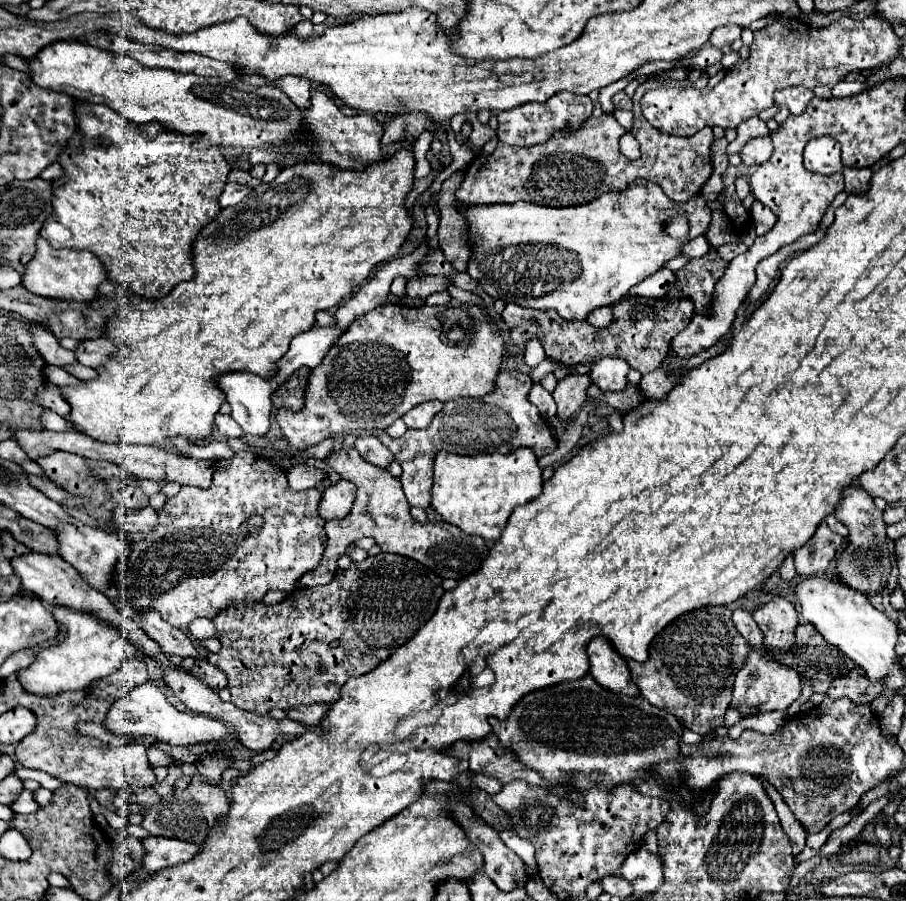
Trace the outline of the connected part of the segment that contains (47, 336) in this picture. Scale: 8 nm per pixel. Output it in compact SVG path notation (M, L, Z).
M29 325L31 335L33 335L33 345L45 359L45 361L54 366L63 367L71 363L77 363L73 351L64 349L59 345L56 339L47 329L43 329L39 325Z

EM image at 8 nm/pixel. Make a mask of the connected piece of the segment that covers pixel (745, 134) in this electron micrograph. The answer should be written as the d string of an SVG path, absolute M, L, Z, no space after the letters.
M753 117L745 123L741 123L736 129L737 137L734 141L729 143L727 147L728 155L740 153L742 147L753 137L763 137L763 135L769 135L769 129L765 125L765 121L761 121L759 117Z

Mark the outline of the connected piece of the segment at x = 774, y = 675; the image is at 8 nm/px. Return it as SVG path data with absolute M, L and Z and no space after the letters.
M735 609L731 621L735 623L737 631L741 633L741 637L747 641L747 645L751 647L745 665L741 667L741 671L735 675L735 683L733 683L733 701L731 701L731 709L739 711L743 717L747 715L755 715L755 713L763 713L763 711L783 711L787 709L793 701L799 699L801 695L801 677L795 669L779 663L765 647L763 647L763 637L761 631L757 629L757 623L753 621L751 613L747 613L745 609Z

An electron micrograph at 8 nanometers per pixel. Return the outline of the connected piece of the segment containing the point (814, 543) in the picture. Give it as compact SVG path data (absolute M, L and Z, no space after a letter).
M817 527L815 535L799 549L793 551L795 555L795 569L799 577L811 577L815 573L825 571L831 561L835 559L837 549L841 549L843 537L833 533L829 527Z

